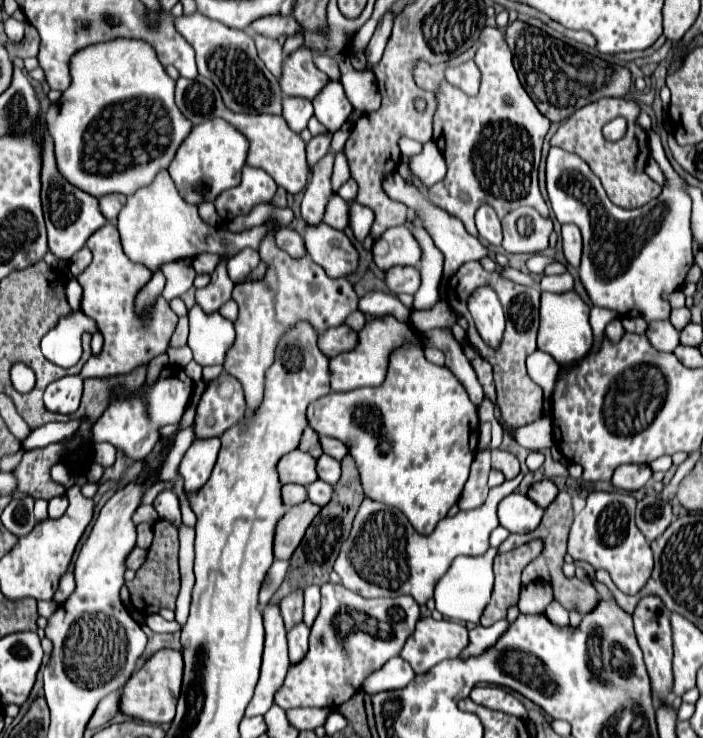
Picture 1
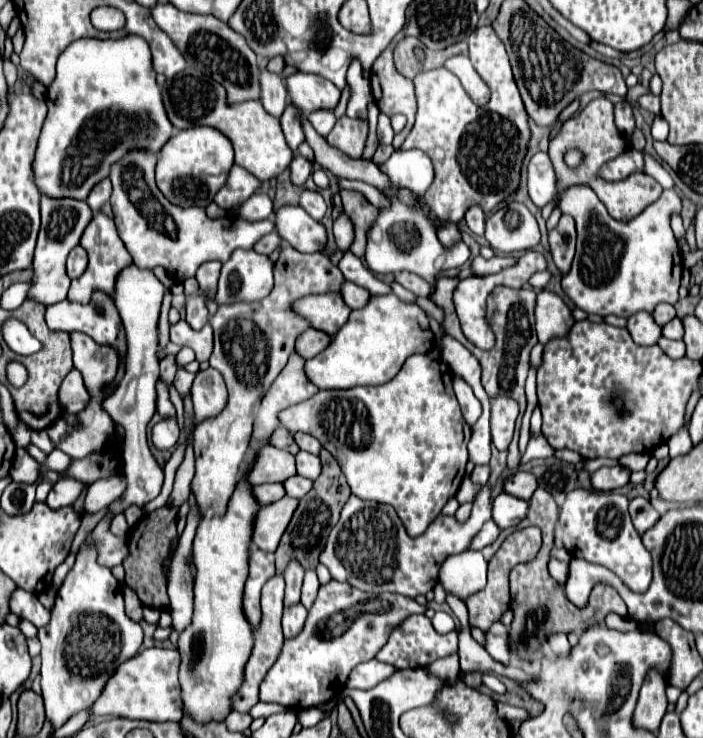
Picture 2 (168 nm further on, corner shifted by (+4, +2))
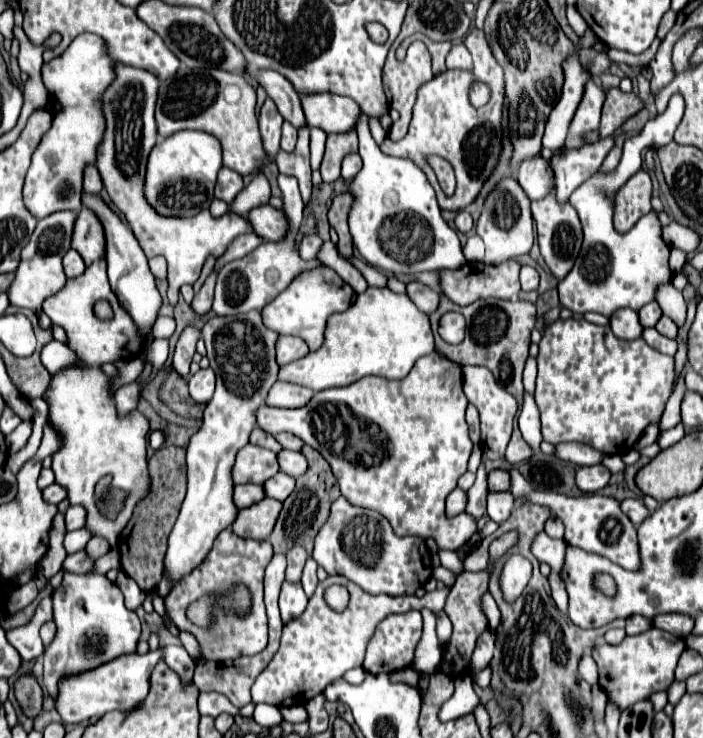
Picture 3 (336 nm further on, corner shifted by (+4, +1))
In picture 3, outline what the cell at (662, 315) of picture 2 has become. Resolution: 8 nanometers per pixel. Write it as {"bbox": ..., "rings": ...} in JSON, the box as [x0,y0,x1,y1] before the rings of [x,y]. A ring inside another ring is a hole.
{"bbox":[638,301,662,327],"rings":[[[652,301],[652,303],[646,303],[638,311],[638,317],[640,317],[642,327],[654,327],[658,323],[658,319],[662,317],[662,311],[660,311],[660,307],[656,307],[656,301]]]}

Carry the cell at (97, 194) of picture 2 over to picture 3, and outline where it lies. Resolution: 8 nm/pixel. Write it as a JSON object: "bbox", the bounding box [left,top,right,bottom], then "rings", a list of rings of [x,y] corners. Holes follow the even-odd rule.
{"bbox":[84,165,102,193],"rings":[[[86,165],[84,167],[84,191],[88,191],[88,193],[100,193],[100,189],[102,189],[100,173],[96,171],[94,165]]]}

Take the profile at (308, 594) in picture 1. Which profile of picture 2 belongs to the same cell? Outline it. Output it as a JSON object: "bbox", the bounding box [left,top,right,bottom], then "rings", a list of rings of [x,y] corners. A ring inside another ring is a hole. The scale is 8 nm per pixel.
{"bbox":[302,570,320,610],"rings":[[[308,570],[306,576],[304,576],[304,586],[302,586],[302,606],[304,606],[306,610],[312,608],[314,600],[316,600],[318,586],[320,586],[320,582],[318,582],[316,572],[314,572],[314,570]]]}

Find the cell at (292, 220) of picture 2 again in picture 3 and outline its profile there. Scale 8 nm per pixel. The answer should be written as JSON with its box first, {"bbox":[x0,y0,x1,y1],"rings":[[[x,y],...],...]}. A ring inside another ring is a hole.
{"bbox":[246,205,288,241],"rings":[[[272,205],[254,207],[246,215],[246,219],[254,229],[254,233],[264,241],[280,241],[282,233],[288,229],[284,213],[280,209],[274,209]]]}

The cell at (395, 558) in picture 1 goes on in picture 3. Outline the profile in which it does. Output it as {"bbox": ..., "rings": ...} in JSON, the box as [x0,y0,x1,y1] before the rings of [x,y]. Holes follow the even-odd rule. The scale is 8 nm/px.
{"bbox":[312,497,432,595],"rings":[[[344,497],[332,503],[330,517],[314,539],[312,557],[328,575],[344,575],[370,595],[414,595],[432,577],[430,551],[420,537],[394,535],[384,517],[376,511],[352,507]]]}

